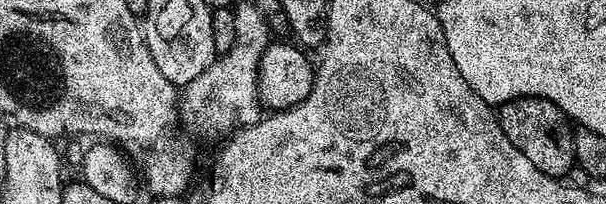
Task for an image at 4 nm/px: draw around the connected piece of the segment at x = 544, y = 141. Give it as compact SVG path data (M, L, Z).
M516 97L499 106L498 120L506 139L510 139L510 143L514 143L538 171L561 179L569 176L576 160L572 142L574 129L568 116L554 103L541 97Z

